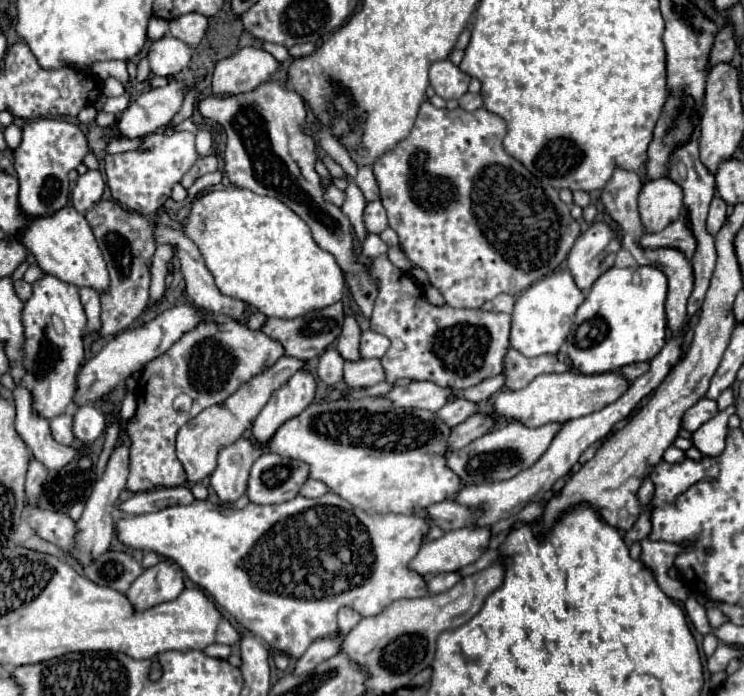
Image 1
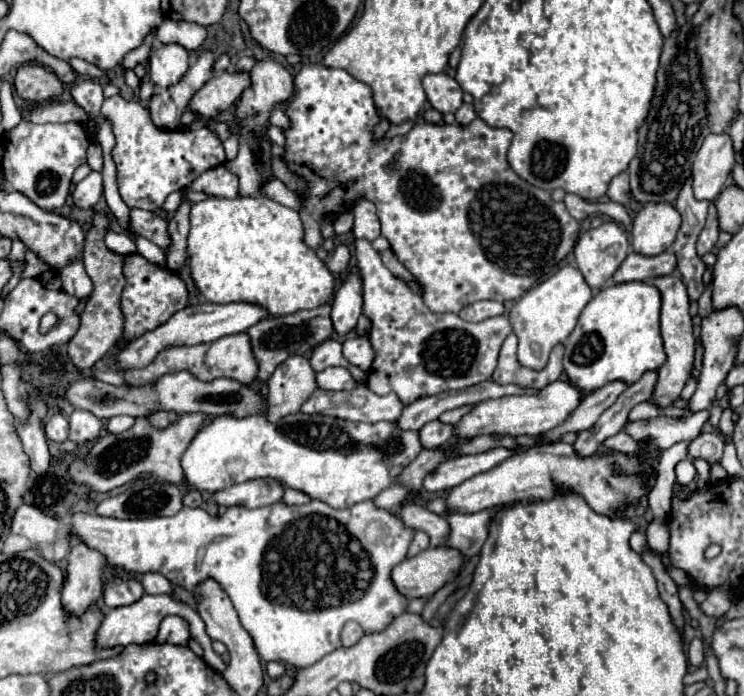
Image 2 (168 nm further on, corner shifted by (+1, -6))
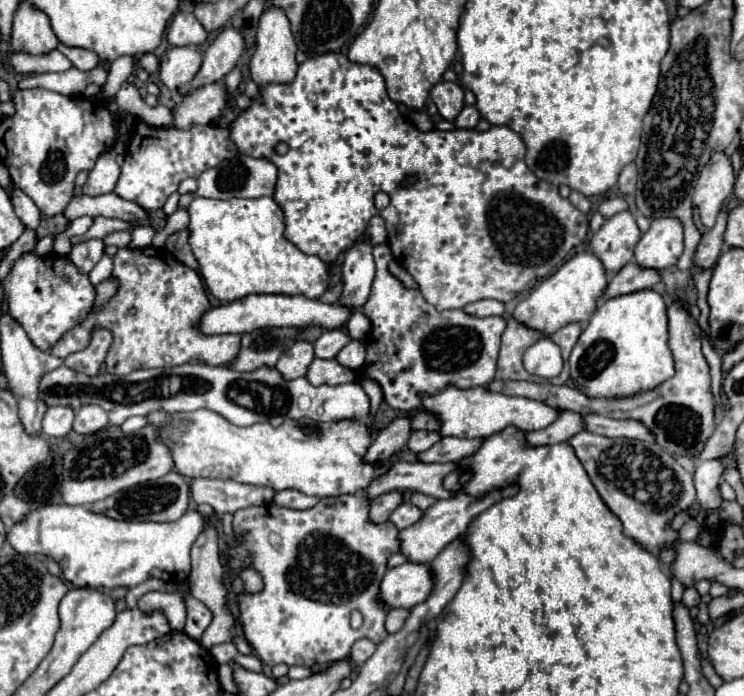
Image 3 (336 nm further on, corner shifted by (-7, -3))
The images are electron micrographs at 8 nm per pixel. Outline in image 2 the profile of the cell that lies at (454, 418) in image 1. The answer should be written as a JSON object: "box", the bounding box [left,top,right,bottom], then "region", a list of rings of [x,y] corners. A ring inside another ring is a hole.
{"box":[419,420,453,448],"region":[[[433,420],[425,424],[419,434],[421,434],[421,444],[423,448],[439,448],[453,440],[453,428],[451,424],[441,424],[441,420]]]}

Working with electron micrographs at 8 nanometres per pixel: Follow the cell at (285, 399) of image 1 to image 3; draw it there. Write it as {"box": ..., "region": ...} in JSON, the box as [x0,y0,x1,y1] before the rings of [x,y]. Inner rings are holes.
{"box":[277,341,313,379],"region":[[[295,341],[293,347],[289,347],[277,361],[277,369],[285,379],[297,379],[307,373],[307,367],[313,359],[313,345],[309,341]]]}

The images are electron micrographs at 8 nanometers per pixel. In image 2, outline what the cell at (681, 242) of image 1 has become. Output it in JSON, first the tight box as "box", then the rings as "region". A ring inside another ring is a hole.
{"box":[613,250,677,282],"region":[[[671,250],[661,252],[661,256],[641,256],[637,252],[629,252],[613,278],[615,282],[653,280],[655,276],[673,274],[675,270],[677,270],[677,256]]]}

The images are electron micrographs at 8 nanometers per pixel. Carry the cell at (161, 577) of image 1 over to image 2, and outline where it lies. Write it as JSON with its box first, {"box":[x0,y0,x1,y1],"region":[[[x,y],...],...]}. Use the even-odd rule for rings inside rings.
{"box":[97,594,227,672],"region":[[[143,594],[137,602],[133,602],[133,604],[129,604],[129,606],[119,606],[119,608],[109,610],[109,612],[105,614],[105,620],[103,620],[103,624],[101,624],[101,628],[99,628],[99,634],[97,634],[97,646],[99,646],[99,648],[111,648],[111,646],[117,646],[117,644],[121,644],[121,646],[145,644],[145,642],[149,642],[149,640],[155,638],[155,634],[157,634],[157,630],[159,630],[159,628],[157,628],[159,622],[161,622],[165,616],[169,616],[169,614],[183,616],[183,618],[191,624],[191,634],[193,634],[193,638],[195,638],[195,640],[203,646],[203,650],[205,650],[203,660],[205,660],[213,670],[223,672],[223,670],[227,668],[227,664],[221,660],[219,654],[213,652],[211,640],[209,640],[209,634],[205,632],[205,622],[201,620],[201,616],[197,616],[197,612],[195,612],[191,606],[183,604],[181,600],[173,598],[171,594],[157,594],[157,596]]]}

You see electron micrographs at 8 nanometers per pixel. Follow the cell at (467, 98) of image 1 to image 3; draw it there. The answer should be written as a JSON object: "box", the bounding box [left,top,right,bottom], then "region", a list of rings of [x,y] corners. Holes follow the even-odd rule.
{"box":[455,107,479,129],"region":[[[463,107],[463,111],[457,115],[455,119],[455,127],[457,129],[473,129],[479,121],[479,111],[475,107]]]}

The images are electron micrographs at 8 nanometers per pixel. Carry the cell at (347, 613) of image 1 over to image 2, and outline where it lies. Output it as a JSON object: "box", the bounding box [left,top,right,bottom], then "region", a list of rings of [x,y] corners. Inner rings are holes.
{"box":[341,622,363,646],"region":[[[347,622],[341,632],[341,642],[343,646],[353,646],[361,636],[363,636],[363,628],[357,622]]]}

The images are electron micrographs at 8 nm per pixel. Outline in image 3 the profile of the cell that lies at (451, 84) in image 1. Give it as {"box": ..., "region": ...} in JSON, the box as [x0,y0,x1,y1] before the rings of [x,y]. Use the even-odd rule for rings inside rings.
{"box":[431,81,463,121],"region":[[[441,81],[431,89],[431,99],[445,121],[453,121],[463,109],[463,89],[457,83]]]}

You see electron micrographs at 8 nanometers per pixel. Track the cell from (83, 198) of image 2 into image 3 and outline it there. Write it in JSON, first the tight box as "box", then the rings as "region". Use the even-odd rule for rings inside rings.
{"box":[83,149,121,197],"region":[[[113,149],[105,151],[99,157],[97,165],[89,171],[87,183],[83,185],[83,193],[85,195],[95,197],[95,195],[103,195],[103,193],[111,193],[113,191],[113,187],[115,187],[115,183],[119,179],[119,173],[121,173],[115,157],[117,157],[117,153]]]}

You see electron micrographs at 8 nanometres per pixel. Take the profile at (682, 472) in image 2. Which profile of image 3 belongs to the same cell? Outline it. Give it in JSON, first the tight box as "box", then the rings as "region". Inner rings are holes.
{"box":[695,459,727,509],"region":[[[721,459],[703,461],[701,465],[697,465],[695,487],[697,487],[699,505],[703,505],[707,509],[719,509],[719,505],[723,503],[723,497],[721,497],[721,491],[719,491],[719,483],[723,479],[725,469],[727,467],[725,467],[725,463]]]}

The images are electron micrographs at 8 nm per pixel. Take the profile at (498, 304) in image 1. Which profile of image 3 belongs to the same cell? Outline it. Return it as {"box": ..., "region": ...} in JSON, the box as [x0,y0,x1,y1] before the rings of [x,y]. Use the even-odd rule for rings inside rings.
{"box":[463,299,505,317],"region":[[[483,299],[483,301],[475,301],[463,307],[465,313],[473,315],[473,317],[491,317],[491,315],[503,315],[505,307],[501,301],[493,301],[493,299]]]}

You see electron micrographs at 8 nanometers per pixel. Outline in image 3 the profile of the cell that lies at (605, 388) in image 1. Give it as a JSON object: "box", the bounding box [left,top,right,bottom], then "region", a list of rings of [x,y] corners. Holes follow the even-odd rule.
{"box":[419,387,557,439],"region":[[[447,387],[435,395],[419,393],[419,399],[421,399],[419,409],[435,415],[435,419],[441,423],[439,427],[441,437],[447,435],[467,437],[467,439],[489,437],[509,425],[515,425],[523,431],[535,431],[535,429],[545,429],[557,419],[557,411],[545,405],[543,401],[533,401],[527,397],[507,397],[503,393],[493,393],[485,387],[473,387],[473,389]]]}

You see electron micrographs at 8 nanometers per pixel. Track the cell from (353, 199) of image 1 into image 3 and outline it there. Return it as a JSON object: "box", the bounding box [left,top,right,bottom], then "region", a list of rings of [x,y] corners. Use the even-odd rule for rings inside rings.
{"box":[357,245,507,413],"region":[[[387,245],[373,247],[373,257],[377,263],[377,275],[369,301],[361,309],[371,321],[371,333],[365,339],[367,359],[357,375],[377,381],[383,389],[385,403],[407,413],[417,411],[419,391],[435,395],[449,385],[471,389],[493,381],[501,335],[507,325],[505,319],[479,319],[461,309],[437,311],[425,301],[419,289],[405,289],[401,281],[389,273],[387,263],[393,257]]]}

